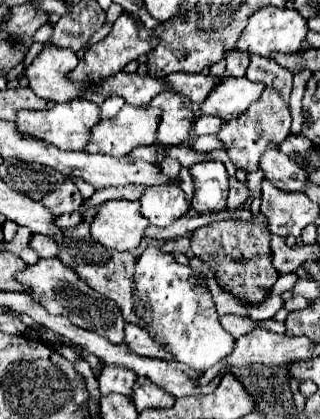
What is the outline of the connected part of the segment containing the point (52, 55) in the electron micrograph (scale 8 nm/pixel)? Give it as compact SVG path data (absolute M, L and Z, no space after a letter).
M47 40L45 48L25 68L23 76L29 80L29 88L37 96L53 102L69 102L73 98L79 98L83 90L93 86L93 84L77 84L65 78L65 74L75 66L77 56L73 50L53 46L53 42Z

